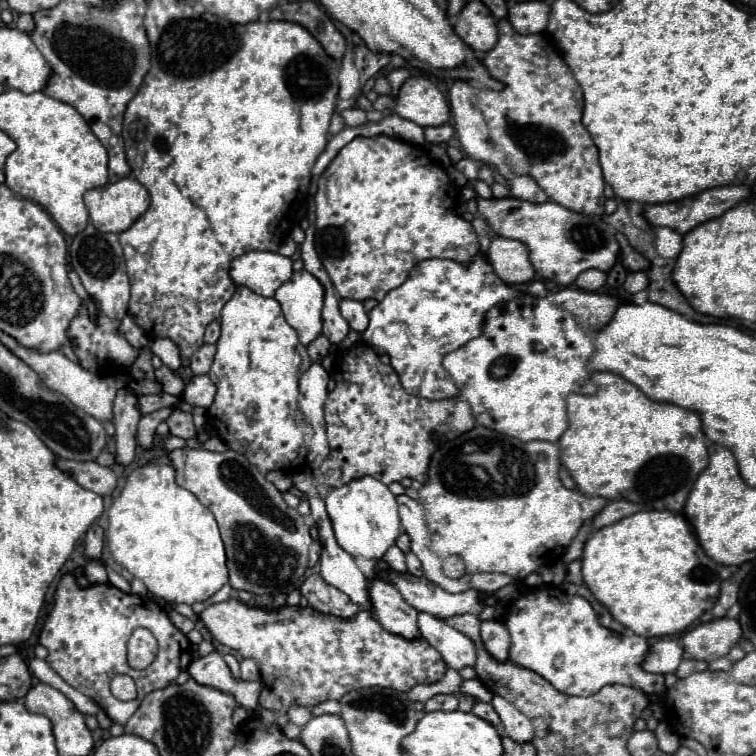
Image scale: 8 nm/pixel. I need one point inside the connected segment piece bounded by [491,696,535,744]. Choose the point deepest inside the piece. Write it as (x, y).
(518, 727)

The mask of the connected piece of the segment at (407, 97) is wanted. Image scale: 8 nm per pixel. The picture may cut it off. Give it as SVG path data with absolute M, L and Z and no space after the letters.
M409 78L395 100L395 112L423 128L451 122L451 108L441 90L427 78Z

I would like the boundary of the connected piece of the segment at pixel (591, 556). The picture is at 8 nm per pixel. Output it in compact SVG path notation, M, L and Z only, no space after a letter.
M643 510L627 516L611 526L597 530L585 542L587 554L583 550L581 562L585 564L585 584L593 596L611 612L611 616L625 628L639 636L671 636L687 630L705 610L713 608L721 578L719 564L715 564L699 546L697 536L689 520L671 510Z

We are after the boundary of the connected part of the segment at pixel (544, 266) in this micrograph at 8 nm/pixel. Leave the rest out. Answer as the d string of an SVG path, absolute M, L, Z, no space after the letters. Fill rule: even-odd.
M511 196L501 200L477 198L477 206L477 212L485 216L485 220L499 236L519 240L527 246L529 260L539 276L553 280L561 286L571 286L581 272L591 268L609 272L619 258L619 242L615 238L615 228L605 224L601 216L583 216L555 202L519 202Z

